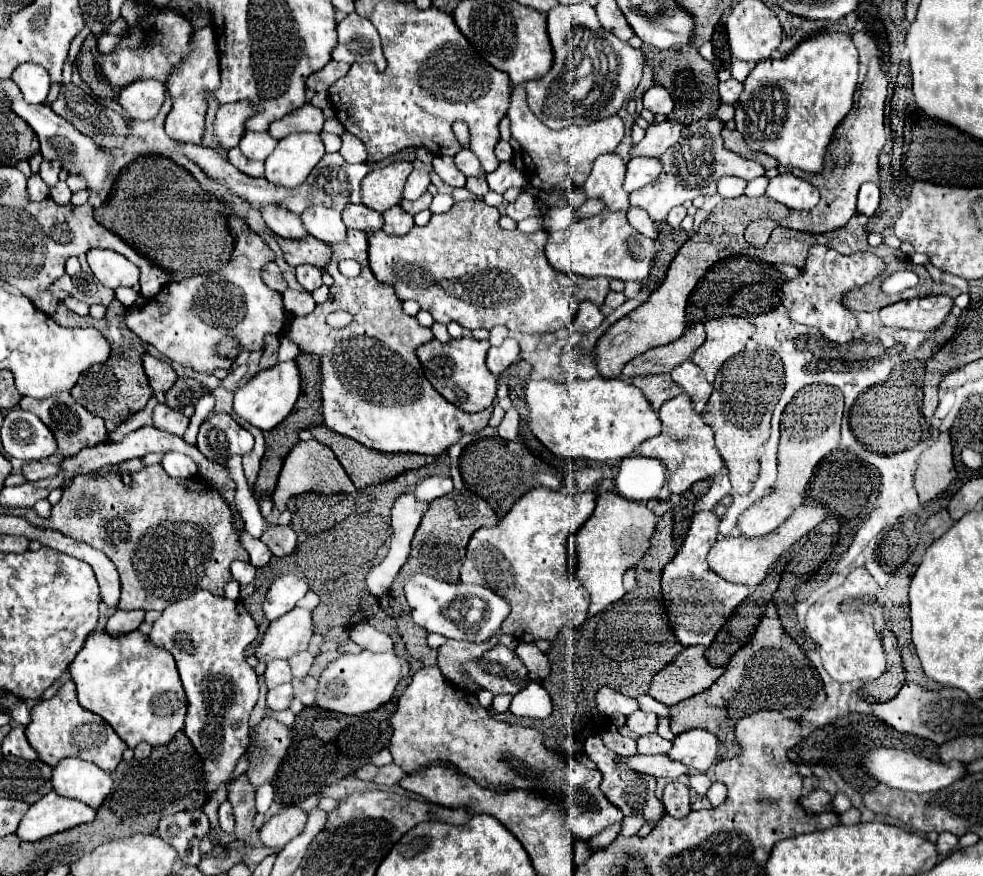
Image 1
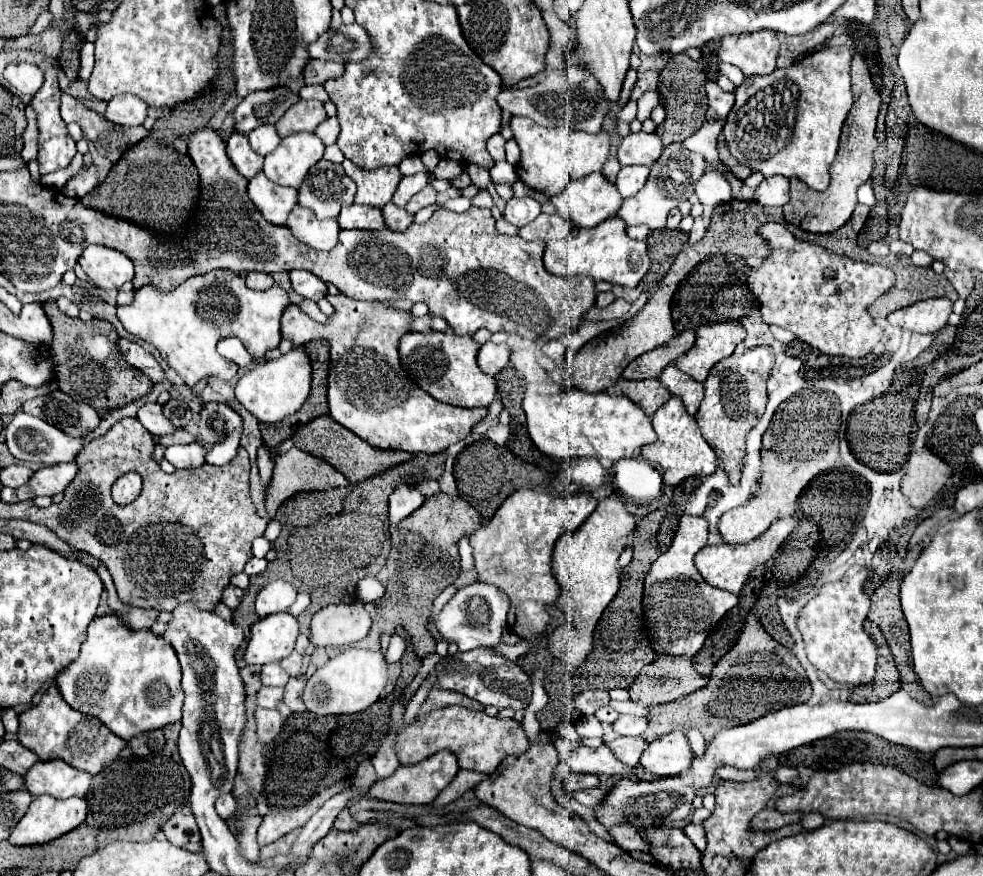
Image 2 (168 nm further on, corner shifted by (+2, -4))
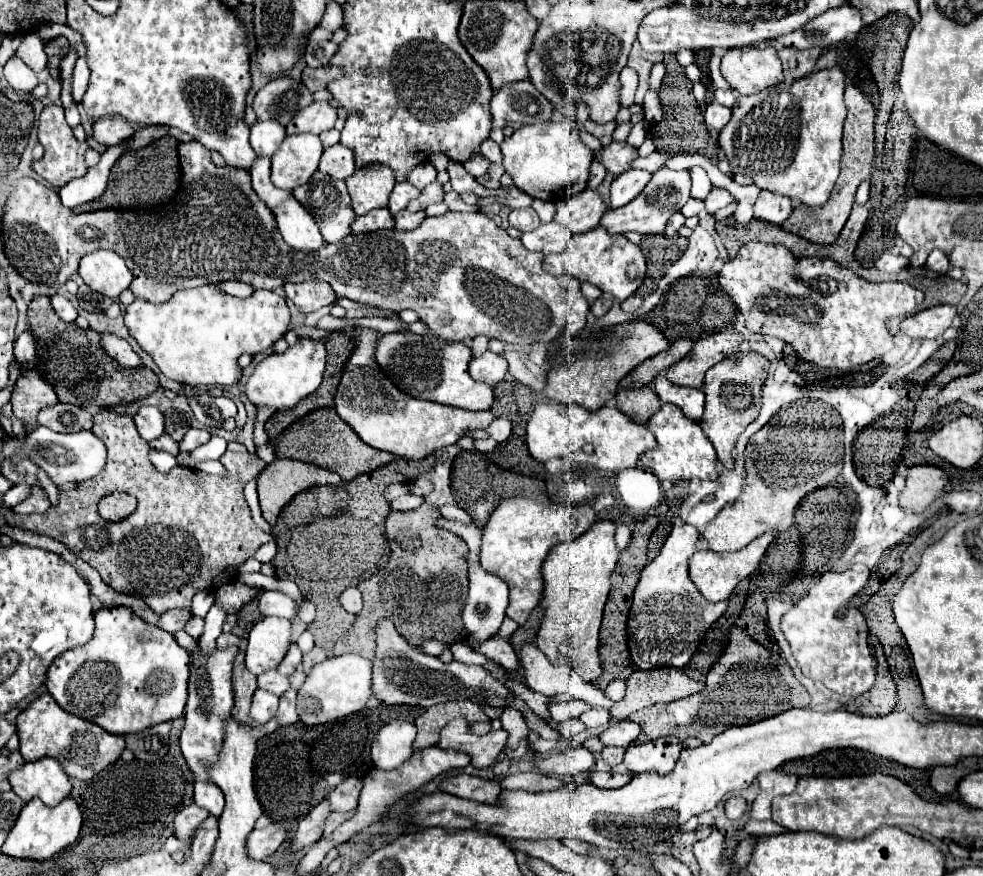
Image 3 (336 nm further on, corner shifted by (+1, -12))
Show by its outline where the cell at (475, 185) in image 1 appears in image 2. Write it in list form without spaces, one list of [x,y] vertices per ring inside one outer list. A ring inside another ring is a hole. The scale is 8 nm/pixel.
[[[465,164],[463,166],[463,172],[467,172],[473,180],[475,186],[479,186],[481,190],[487,188],[487,184],[491,182],[491,176],[489,176],[489,170],[485,170],[483,166],[477,166],[477,164]]]

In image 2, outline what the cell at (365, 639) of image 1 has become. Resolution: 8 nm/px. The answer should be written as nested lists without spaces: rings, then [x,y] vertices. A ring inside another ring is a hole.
[[[391,636],[391,644],[389,644],[389,660],[391,662],[399,662],[401,660],[401,656],[403,656],[403,652],[405,652],[405,640],[401,638],[401,636]]]

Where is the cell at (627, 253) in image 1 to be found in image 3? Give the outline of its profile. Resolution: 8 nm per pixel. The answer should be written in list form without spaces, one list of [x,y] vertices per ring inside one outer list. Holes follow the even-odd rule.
[[[598,226],[586,234],[572,236],[566,250],[560,254],[548,254],[542,262],[544,270],[552,276],[570,274],[580,282],[590,282],[598,286],[602,292],[612,294],[616,300],[624,302],[628,296],[636,292],[636,288],[644,282],[646,276],[646,258],[638,244],[632,244],[622,234],[610,234],[606,228]]]

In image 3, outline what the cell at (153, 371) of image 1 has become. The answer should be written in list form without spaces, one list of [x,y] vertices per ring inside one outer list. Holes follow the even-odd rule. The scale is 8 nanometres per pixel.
[[[102,334],[102,346],[122,368],[144,368],[140,356],[132,350],[132,346],[124,338]]]

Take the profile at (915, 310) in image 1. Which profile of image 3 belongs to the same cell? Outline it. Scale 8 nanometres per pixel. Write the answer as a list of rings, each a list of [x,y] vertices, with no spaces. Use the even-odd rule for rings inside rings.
[[[936,306],[922,310],[914,316],[902,320],[900,330],[910,338],[938,338],[952,326],[952,320],[958,315],[956,306]]]

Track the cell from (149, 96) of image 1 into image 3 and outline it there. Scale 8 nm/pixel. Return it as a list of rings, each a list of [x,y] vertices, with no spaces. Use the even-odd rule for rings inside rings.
[[[122,116],[100,118],[94,122],[94,138],[104,146],[116,146],[122,140],[130,138],[132,134],[134,134],[132,124]]]

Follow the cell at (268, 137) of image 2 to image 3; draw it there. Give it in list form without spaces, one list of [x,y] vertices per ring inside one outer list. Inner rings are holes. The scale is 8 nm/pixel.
[[[256,122],[250,132],[250,144],[254,152],[266,158],[274,156],[284,138],[286,138],[284,126],[278,126],[278,122]]]

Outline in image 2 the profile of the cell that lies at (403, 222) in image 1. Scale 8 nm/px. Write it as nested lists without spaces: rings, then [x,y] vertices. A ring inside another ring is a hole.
[[[393,202],[385,204],[385,208],[383,208],[383,216],[385,216],[387,226],[389,226],[391,230],[395,230],[395,232],[403,232],[403,230],[407,230],[407,228],[413,224],[413,218],[415,218],[415,216],[409,214],[405,208],[395,206]]]

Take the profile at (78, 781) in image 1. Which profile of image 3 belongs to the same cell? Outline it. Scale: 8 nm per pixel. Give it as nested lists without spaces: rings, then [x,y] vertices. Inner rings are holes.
[[[42,758],[38,762],[26,762],[22,768],[10,774],[12,790],[30,802],[38,796],[46,806],[56,806],[72,792],[72,782],[58,760]]]

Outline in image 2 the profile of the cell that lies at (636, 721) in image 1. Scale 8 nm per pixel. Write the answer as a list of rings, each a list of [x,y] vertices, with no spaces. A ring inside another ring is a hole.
[[[621,714],[615,722],[613,722],[613,732],[619,736],[641,736],[647,728],[647,720],[645,718],[637,718],[637,716],[629,716],[629,714]]]

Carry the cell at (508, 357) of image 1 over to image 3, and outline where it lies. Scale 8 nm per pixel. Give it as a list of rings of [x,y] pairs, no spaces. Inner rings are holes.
[[[486,350],[482,356],[478,356],[470,362],[470,376],[474,380],[490,384],[490,386],[504,380],[506,372],[508,372],[506,358],[500,354],[494,354],[490,350]]]

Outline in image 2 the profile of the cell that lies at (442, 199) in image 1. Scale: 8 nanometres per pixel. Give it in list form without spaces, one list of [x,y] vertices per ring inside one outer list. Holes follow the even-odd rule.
[[[453,198],[453,200],[447,200],[445,204],[443,204],[443,208],[447,208],[447,210],[453,210],[453,212],[465,212],[465,210],[469,210],[471,208],[471,198]]]

